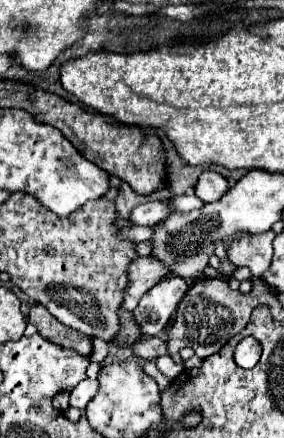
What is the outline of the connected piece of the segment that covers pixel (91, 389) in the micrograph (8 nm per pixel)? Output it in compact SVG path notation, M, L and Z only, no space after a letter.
M84 379L70 391L70 405L76 409L84 409L96 393L98 393L98 379Z

